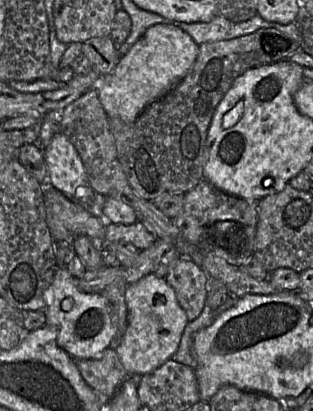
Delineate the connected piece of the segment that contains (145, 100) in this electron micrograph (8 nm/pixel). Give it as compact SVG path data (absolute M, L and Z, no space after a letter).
M159 23L149 27L137 42L122 56L121 60L108 75L100 78L99 100L108 118L119 118L133 123L154 101L167 95L189 72L199 52L199 45L175 23Z

